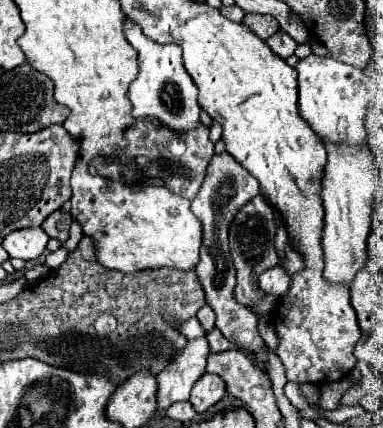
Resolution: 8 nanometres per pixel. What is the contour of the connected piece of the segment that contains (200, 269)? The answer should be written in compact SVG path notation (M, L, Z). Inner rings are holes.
M222 152L212 158L206 172L206 180L198 196L192 200L192 212L202 222L202 248L196 274L206 292L206 304L216 312L216 328L228 342L236 344L242 350L248 350L252 354L252 364L264 374L268 374L268 348L256 330L258 318L256 314L252 314L252 310L240 306L232 294L236 284L236 270L228 248L228 228L232 224L232 218L240 212L240 206L248 204L248 200L258 194L258 180L250 172L246 172L228 152Z

